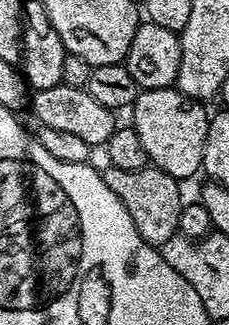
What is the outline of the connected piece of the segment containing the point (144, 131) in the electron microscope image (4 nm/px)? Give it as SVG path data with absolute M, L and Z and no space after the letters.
M145 88L136 95L130 109L130 126L142 138L151 167L160 168L181 182L202 169L202 146L206 146L209 110L199 100L182 94L179 88Z

